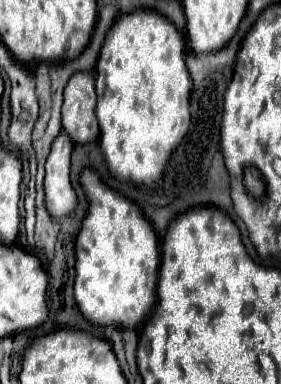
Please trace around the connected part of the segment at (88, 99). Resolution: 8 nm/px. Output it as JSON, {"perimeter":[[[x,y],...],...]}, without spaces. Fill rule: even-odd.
{"perimeter":[[[75,72],[63,94],[63,130],[75,144],[93,142],[99,136],[95,118],[95,74]]]}

